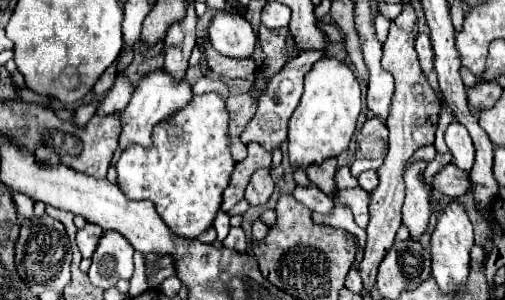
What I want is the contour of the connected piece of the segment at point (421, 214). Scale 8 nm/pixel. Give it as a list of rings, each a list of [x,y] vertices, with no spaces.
[[[424,159],[412,161],[404,171],[404,183],[406,183],[406,201],[402,207],[404,223],[410,229],[412,239],[422,235],[428,227],[430,217],[430,199],[428,199],[428,187],[424,187],[424,181],[420,179],[420,171],[424,171]]]

